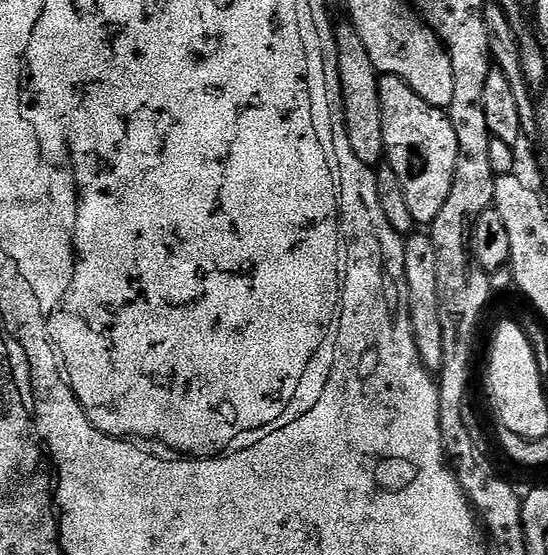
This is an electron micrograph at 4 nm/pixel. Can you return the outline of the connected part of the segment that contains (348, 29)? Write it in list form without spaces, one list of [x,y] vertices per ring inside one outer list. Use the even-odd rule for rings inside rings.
[[[344,23],[338,26],[335,37],[341,83],[341,106],[343,121],[345,120],[343,130],[347,134],[351,150],[355,150],[355,158],[359,158],[359,162],[364,164],[377,166],[382,163],[385,154],[383,110],[379,102],[379,73],[375,62],[371,62],[371,54],[367,54],[367,46],[363,46],[363,38],[359,38],[352,23]]]

